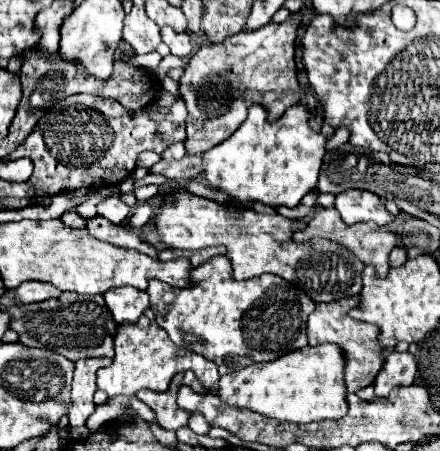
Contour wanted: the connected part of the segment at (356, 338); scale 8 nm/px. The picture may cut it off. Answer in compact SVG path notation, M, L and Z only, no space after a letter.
M359 296L335 300L335 302L329 302L329 304L317 304L315 312L309 316L309 322L307 322L307 336L309 336L311 346L317 346L321 342L335 342L343 348L343 352L347 356L345 382L347 382L349 392L357 392L365 386L371 386L375 382L379 370L385 364L383 346L377 342L379 328L375 328L373 324L353 320L349 316L349 310L353 310L353 308L359 308Z

